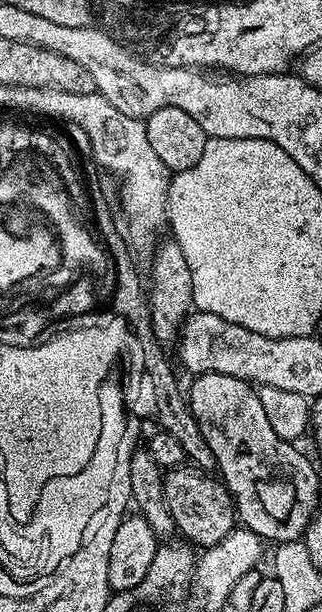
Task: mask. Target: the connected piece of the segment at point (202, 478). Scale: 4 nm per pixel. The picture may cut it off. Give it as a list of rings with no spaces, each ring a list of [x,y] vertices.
[[[179,464],[165,475],[165,480],[164,496],[168,500],[168,512],[172,512],[175,531],[187,543],[198,548],[215,546],[234,531],[236,528],[234,497],[222,483],[221,477],[199,470],[193,464]]]

